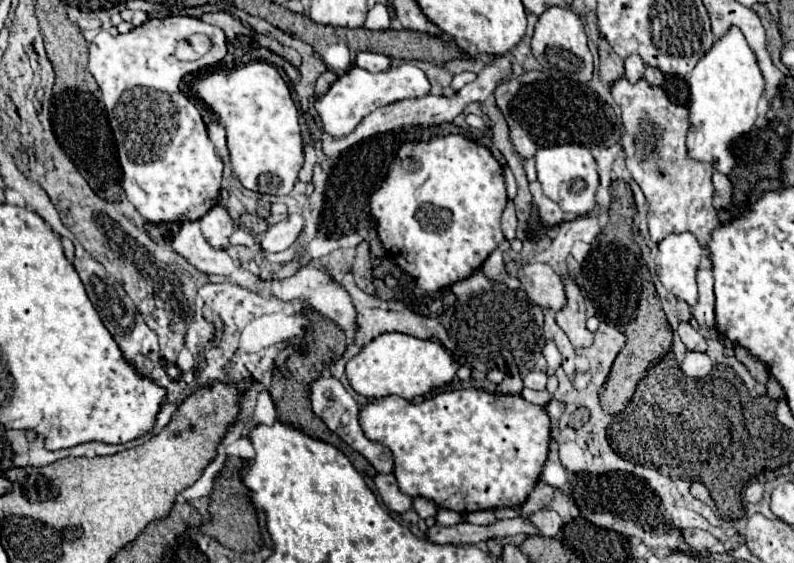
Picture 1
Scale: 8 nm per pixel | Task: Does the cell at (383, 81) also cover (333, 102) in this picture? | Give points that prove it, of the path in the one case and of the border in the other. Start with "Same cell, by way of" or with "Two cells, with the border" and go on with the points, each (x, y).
Same cell, by way of (372, 90)

